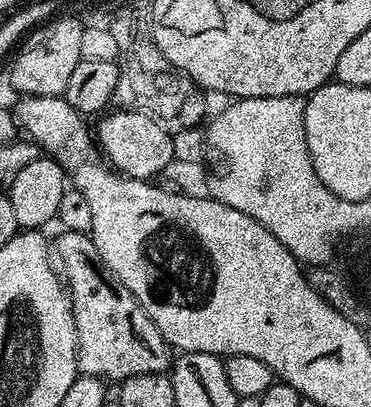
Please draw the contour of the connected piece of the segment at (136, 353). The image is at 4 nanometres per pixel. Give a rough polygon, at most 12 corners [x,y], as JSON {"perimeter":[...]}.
{"perimeter":[[92,239],[55,256],[75,314],[78,373],[168,373],[169,345]]}

